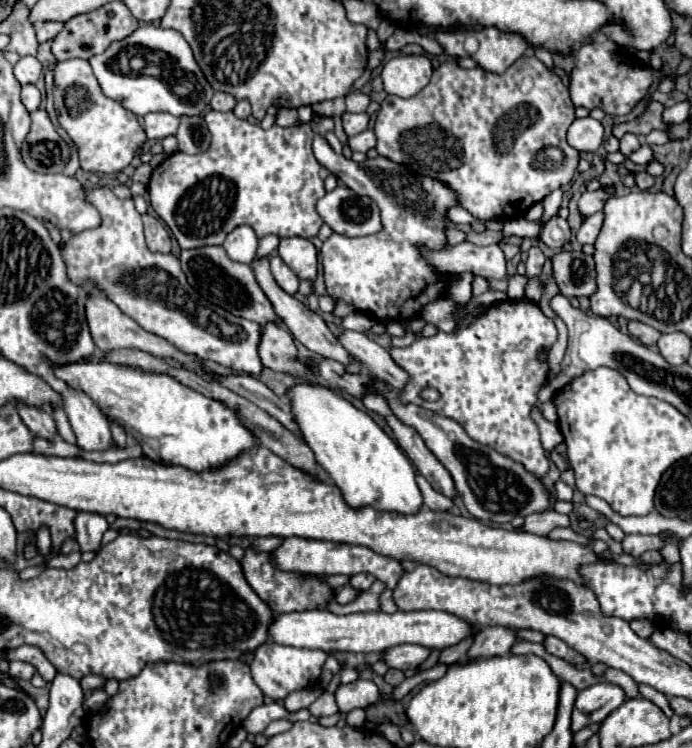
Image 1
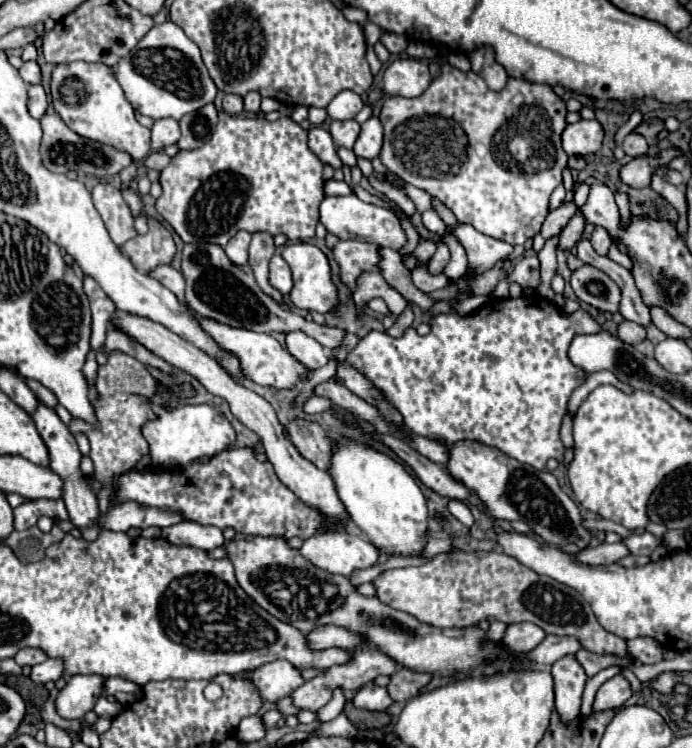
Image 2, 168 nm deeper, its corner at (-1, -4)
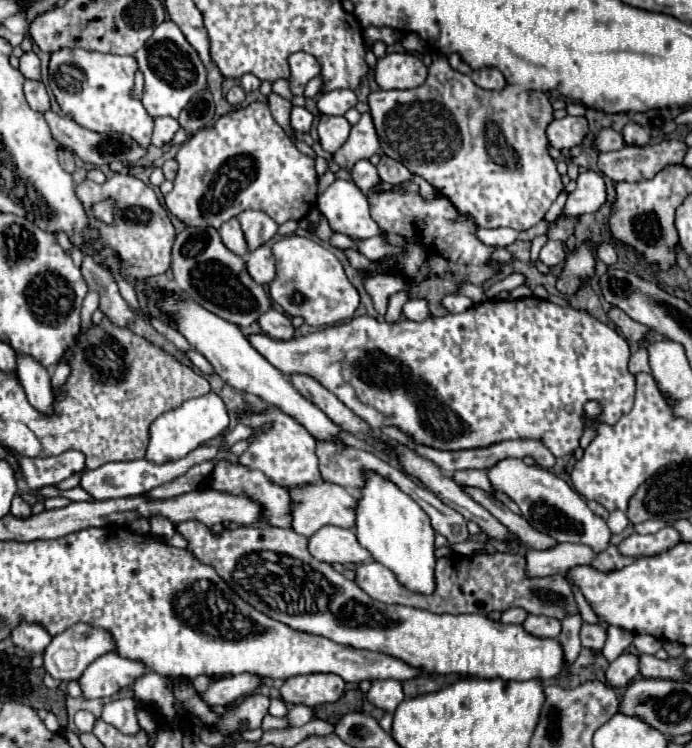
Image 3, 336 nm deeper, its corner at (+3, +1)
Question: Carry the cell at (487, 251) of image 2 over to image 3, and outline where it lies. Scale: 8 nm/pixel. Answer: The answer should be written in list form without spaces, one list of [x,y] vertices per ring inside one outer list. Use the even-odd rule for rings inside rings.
[[[478,228],[474,234],[476,234],[476,238],[482,244],[486,244],[486,246],[500,246],[500,248],[510,246],[518,238],[518,232],[510,230],[510,228],[496,228],[496,230]]]

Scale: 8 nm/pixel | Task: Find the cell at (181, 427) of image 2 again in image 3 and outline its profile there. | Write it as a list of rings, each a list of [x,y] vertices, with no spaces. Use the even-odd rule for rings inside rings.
[[[208,392],[200,398],[192,398],[184,402],[182,406],[162,414],[150,424],[150,444],[146,452],[146,460],[152,460],[156,464],[164,464],[170,460],[184,458],[194,448],[202,446],[204,442],[214,440],[216,436],[222,436],[228,428],[228,412],[224,408],[224,402],[214,392]]]

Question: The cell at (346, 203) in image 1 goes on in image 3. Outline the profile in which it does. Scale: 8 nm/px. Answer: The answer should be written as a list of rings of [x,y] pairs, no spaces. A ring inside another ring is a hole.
[[[334,180],[334,184],[318,196],[318,210],[328,220],[332,232],[340,232],[356,240],[382,234],[380,226],[370,216],[368,198],[352,182]]]

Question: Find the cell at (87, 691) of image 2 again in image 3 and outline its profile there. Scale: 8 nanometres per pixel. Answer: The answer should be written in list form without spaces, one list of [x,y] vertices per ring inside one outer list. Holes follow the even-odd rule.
[[[116,652],[104,654],[102,658],[94,660],[78,678],[82,688],[82,698],[108,698],[116,694],[120,688],[128,688],[134,678],[146,674],[146,666],[140,662],[130,662]]]

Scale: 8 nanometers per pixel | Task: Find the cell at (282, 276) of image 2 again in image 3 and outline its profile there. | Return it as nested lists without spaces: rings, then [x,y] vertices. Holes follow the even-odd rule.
[[[260,246],[258,250],[250,252],[246,256],[246,266],[248,266],[250,276],[258,284],[270,284],[276,278],[276,258],[270,246]]]

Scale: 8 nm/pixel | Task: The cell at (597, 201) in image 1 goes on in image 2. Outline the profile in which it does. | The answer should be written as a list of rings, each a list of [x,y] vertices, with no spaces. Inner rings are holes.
[[[576,213],[576,215],[570,219],[570,223],[564,227],[558,249],[570,251],[570,249],[582,239],[582,231],[584,231],[584,217],[582,217],[580,213]]]

